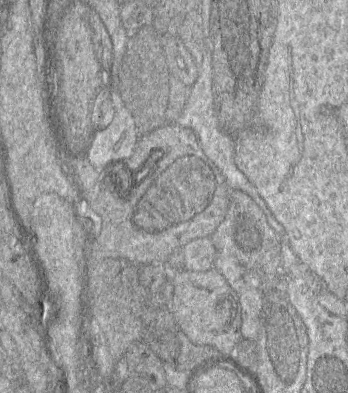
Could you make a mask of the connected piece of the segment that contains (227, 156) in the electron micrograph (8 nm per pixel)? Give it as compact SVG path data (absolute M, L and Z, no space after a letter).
M206 39L204 57L203 57L203 61L199 67L198 78L197 78L196 82L194 83L194 85L190 87L189 96L188 96L187 102L185 104L185 107L175 123L177 123L183 127L190 128L195 132L203 152L223 174L223 176L226 179L229 189L230 190L241 190L241 191L245 192L247 195L249 195L254 200L254 202L264 212L269 225L274 229L274 231L278 235L279 242L280 242L280 237L286 236L286 231L285 231L284 227L274 217L274 215L272 214L268 205L266 204L264 199L261 197L261 195L258 193L255 186L248 180L248 178L245 176L245 174L236 166L236 164L235 164L235 136L226 134L220 128L219 121L218 121L218 118L217 118L217 115L215 112L215 104L214 104L212 42L209 39Z

